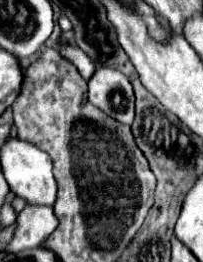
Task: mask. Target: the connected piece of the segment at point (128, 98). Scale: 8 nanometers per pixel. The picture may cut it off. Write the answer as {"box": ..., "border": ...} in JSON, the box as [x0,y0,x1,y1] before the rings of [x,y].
{"box":[88,67,134,123],"border":[[[98,67],[88,81],[90,103],[120,123],[134,121],[134,91],[128,77],[112,67]]]}

